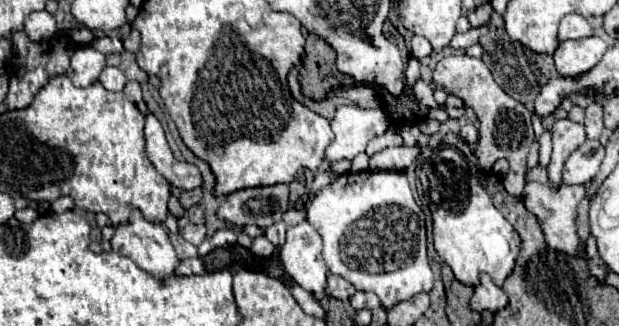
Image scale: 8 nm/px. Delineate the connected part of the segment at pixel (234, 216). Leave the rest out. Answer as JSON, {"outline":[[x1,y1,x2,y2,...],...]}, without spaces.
{"outline":[[290,185,242,189,228,195,218,215,232,225,258,225,262,229,278,223,290,207]]}

